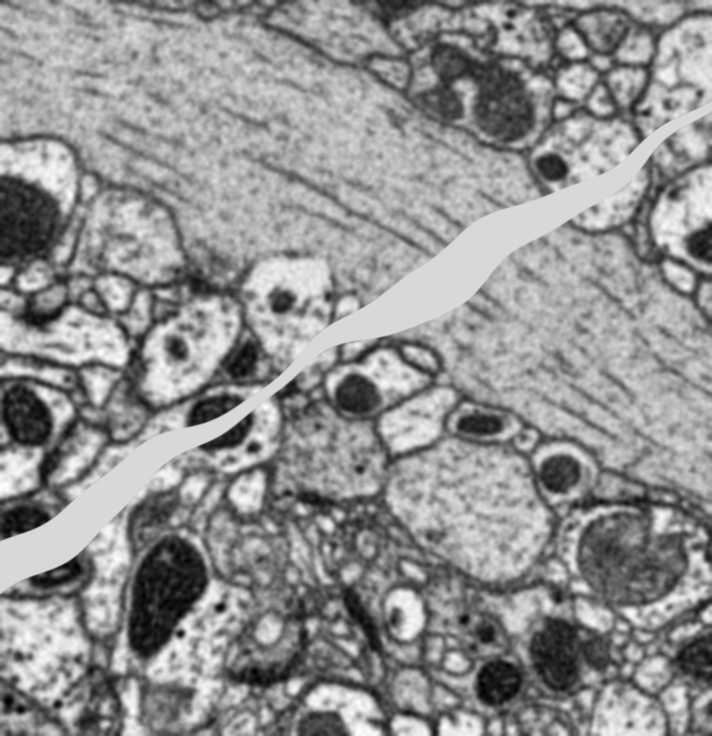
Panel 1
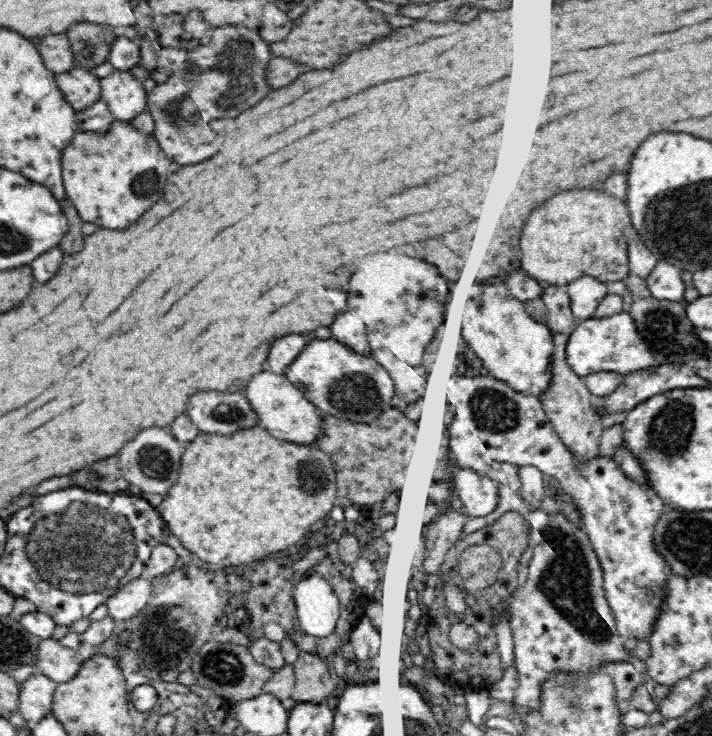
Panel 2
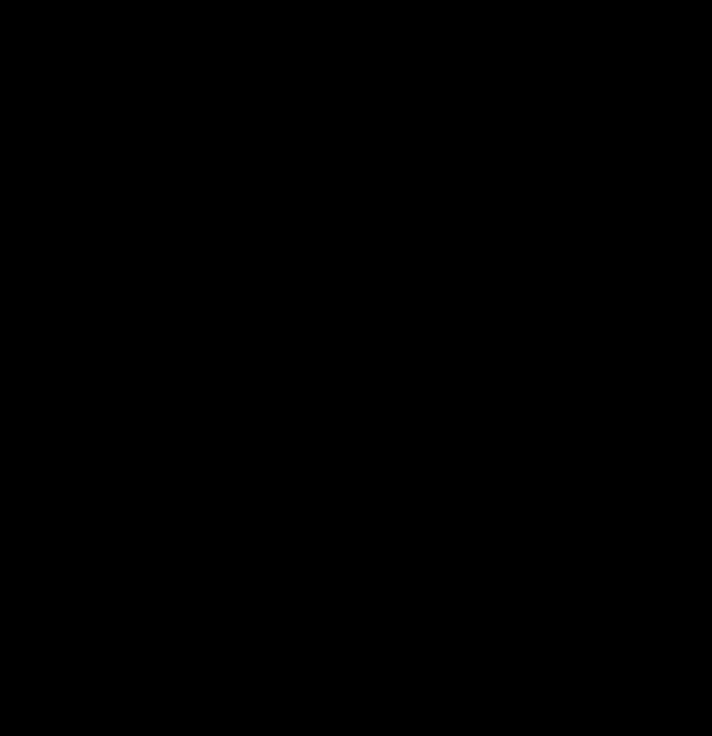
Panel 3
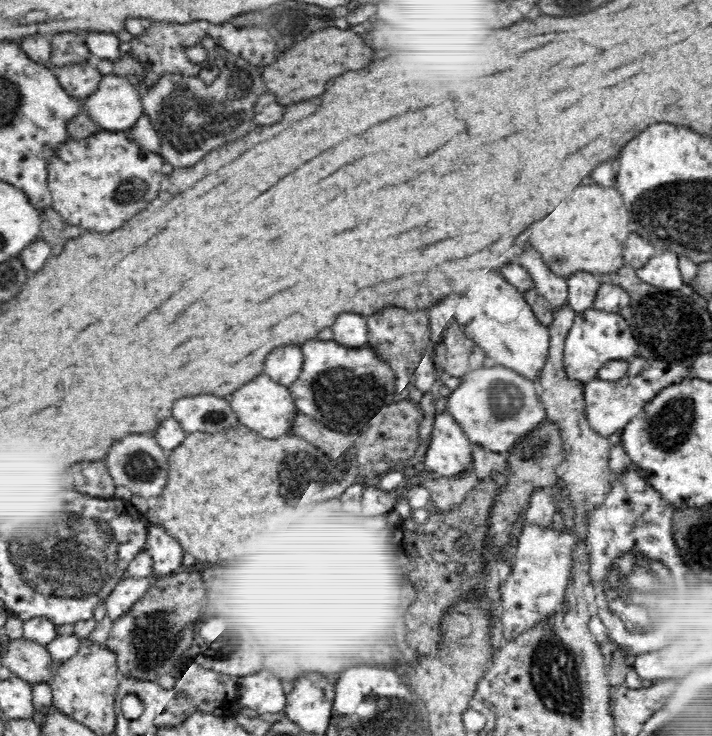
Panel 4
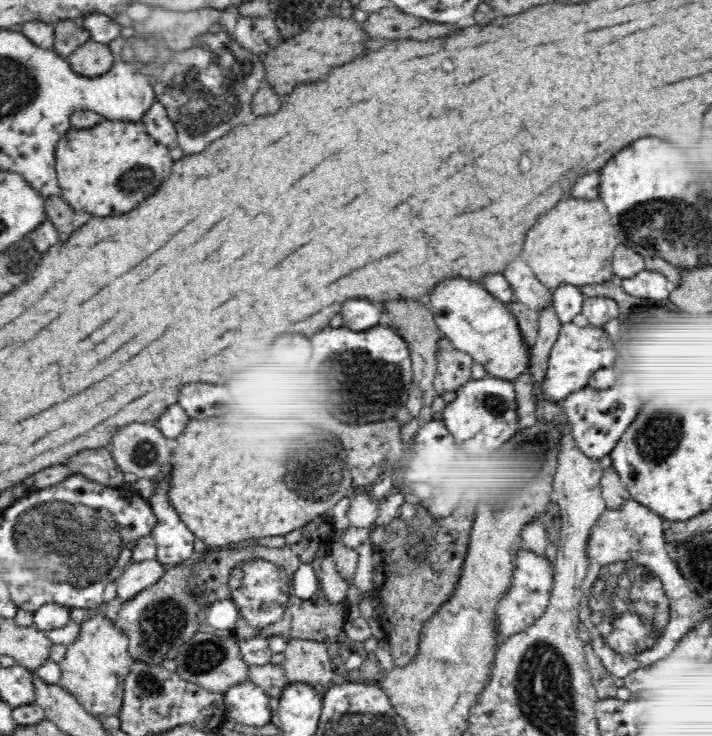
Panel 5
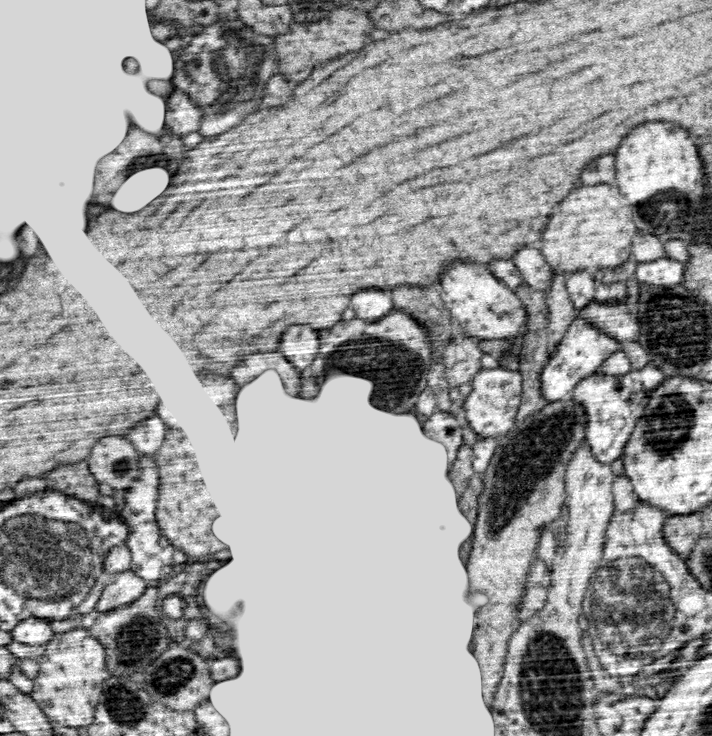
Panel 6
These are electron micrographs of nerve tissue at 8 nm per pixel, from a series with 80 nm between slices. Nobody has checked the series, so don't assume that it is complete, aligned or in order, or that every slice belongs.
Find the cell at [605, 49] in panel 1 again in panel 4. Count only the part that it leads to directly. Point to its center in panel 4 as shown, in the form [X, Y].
[67, 49]

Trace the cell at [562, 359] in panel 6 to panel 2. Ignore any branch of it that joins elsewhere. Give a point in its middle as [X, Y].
[599, 345]

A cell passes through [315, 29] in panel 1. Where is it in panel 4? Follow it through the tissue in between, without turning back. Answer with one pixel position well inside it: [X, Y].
[301, 73]

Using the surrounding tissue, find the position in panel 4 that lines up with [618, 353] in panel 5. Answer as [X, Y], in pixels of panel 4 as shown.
[628, 340]

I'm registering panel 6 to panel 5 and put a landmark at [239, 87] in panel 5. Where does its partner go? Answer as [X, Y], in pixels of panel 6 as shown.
[262, 72]

